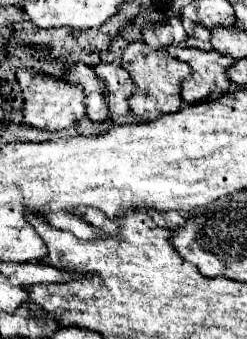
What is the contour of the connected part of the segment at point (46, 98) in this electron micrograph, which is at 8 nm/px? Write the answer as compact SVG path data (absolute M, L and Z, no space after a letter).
M18 70L16 78L24 94L22 114L28 126L54 132L54 130L64 130L68 126L74 126L86 116L84 92L80 90L80 86L72 86L58 78L48 78L46 74L36 74L34 70Z

